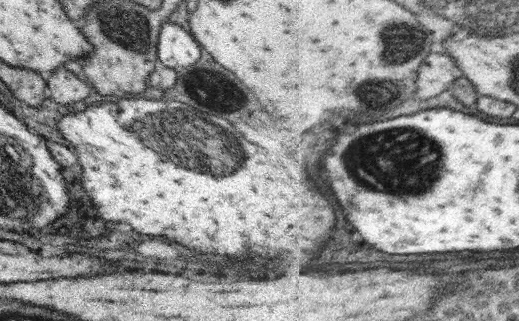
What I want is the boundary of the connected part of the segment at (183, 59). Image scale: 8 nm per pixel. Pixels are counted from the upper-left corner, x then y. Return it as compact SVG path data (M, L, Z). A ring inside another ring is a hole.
M168 20L161 27L156 48L160 65L167 68L187 68L201 58L201 46L192 33Z

